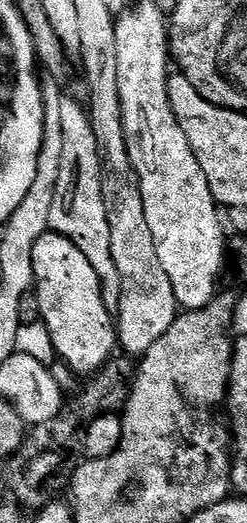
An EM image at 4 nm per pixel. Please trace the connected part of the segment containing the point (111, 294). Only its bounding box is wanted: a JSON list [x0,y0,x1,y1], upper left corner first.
[49,97,121,309]

